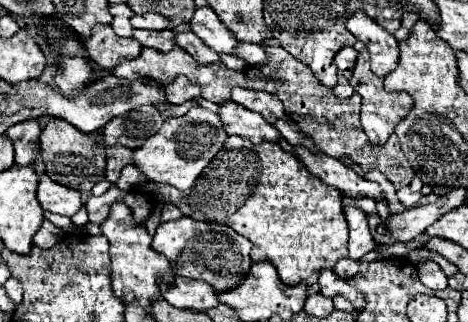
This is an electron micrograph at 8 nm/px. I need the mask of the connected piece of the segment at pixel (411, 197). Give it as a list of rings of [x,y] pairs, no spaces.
[[[400,186],[396,194],[399,198],[399,200],[407,207],[413,207],[415,204],[419,201],[421,198],[421,193],[420,192],[413,192],[410,189],[410,186]]]

